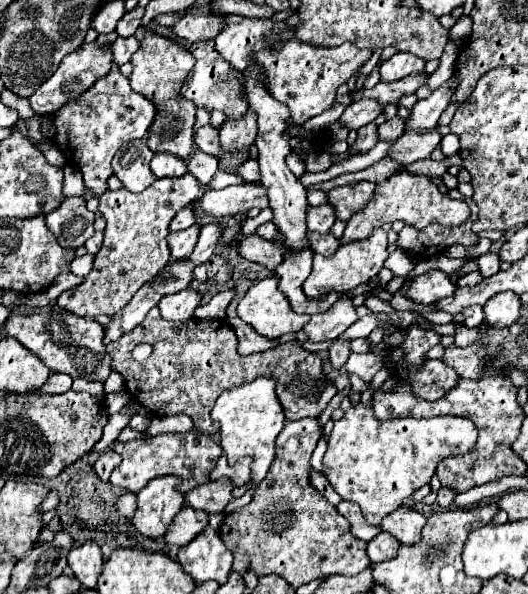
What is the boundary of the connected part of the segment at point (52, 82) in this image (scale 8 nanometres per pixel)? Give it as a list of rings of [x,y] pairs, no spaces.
[[[84,45],[80,49],[76,49],[74,53],[66,55],[60,63],[60,67],[56,69],[56,73],[44,81],[30,97],[30,107],[34,109],[34,113],[52,113],[58,107],[62,107],[64,103],[76,99],[78,95],[82,95],[96,79],[104,77],[110,71],[110,63],[112,63],[112,53],[108,49],[102,49],[98,45]]]

